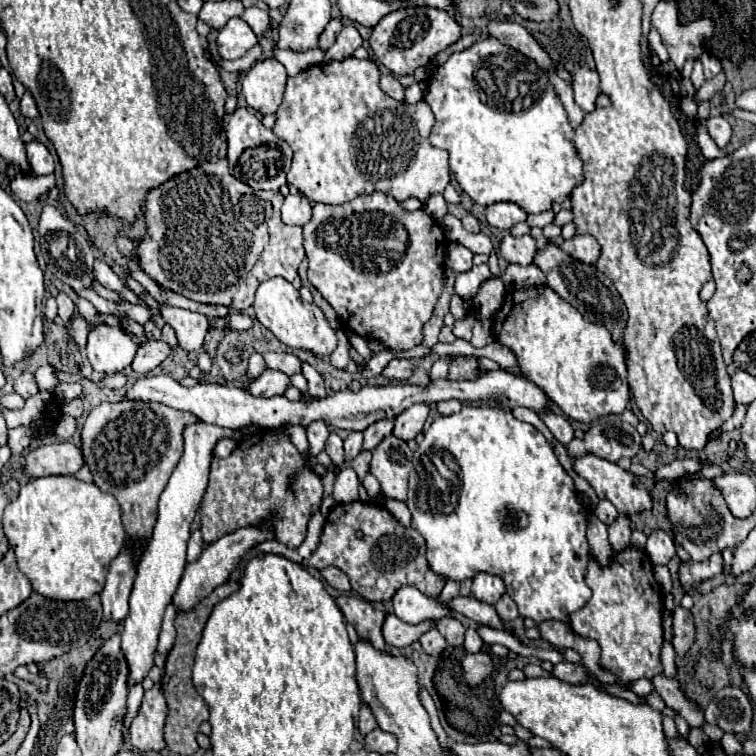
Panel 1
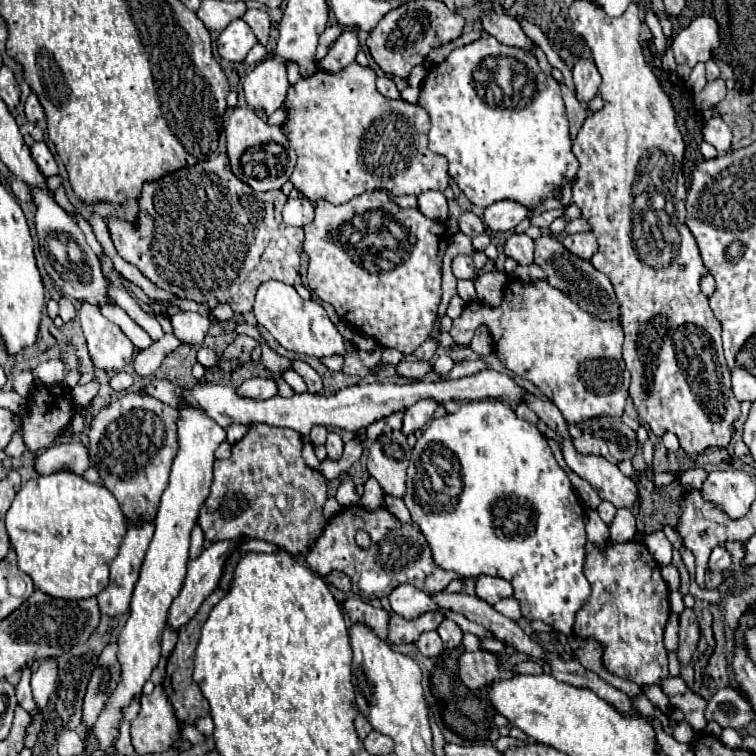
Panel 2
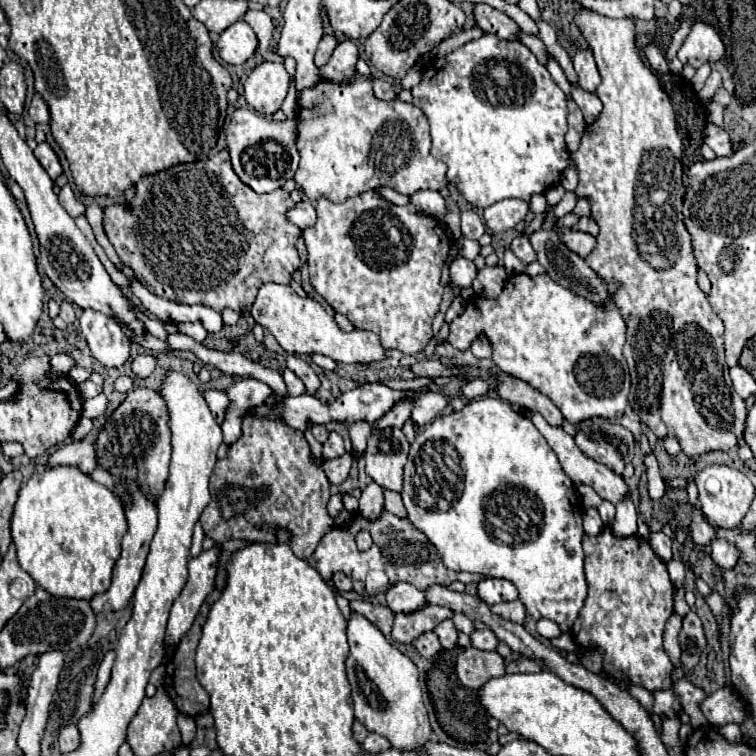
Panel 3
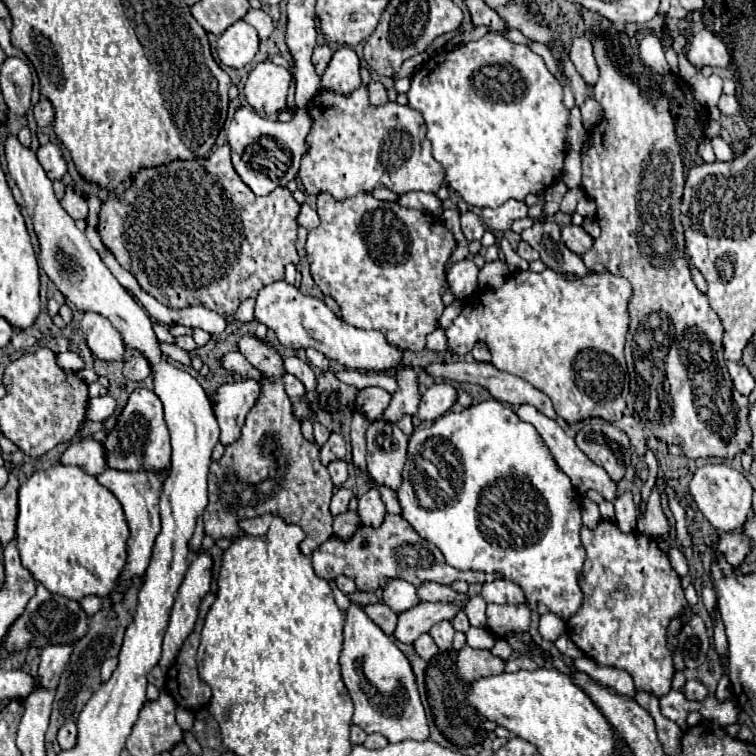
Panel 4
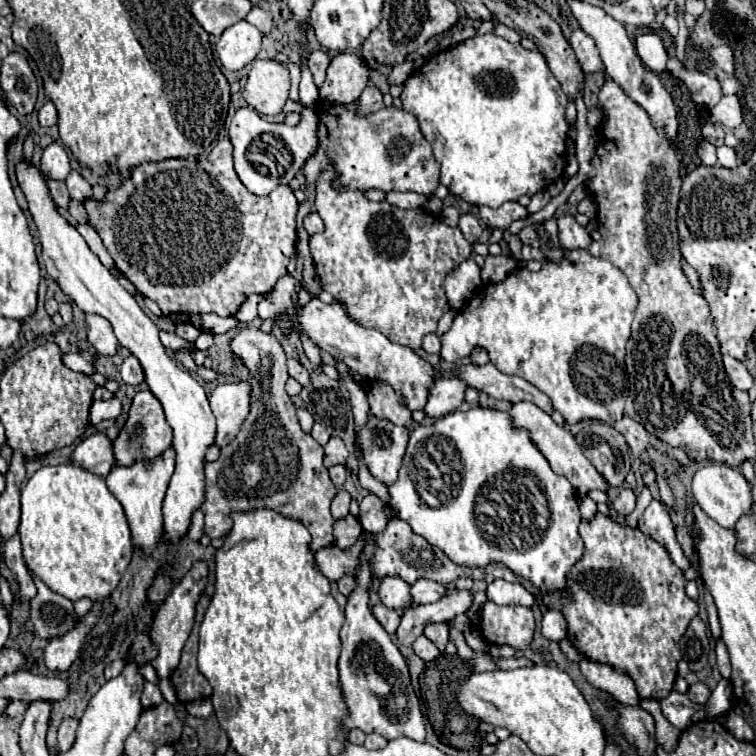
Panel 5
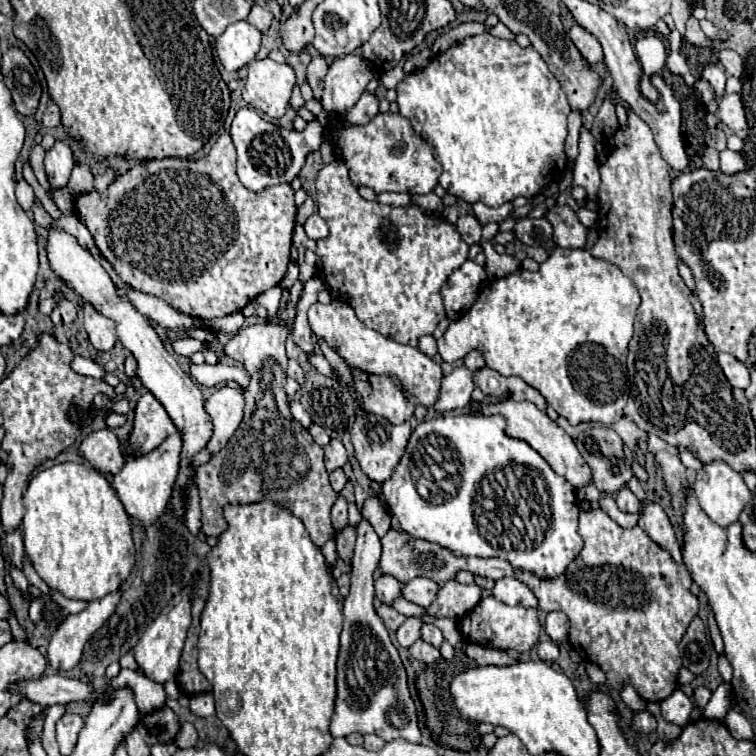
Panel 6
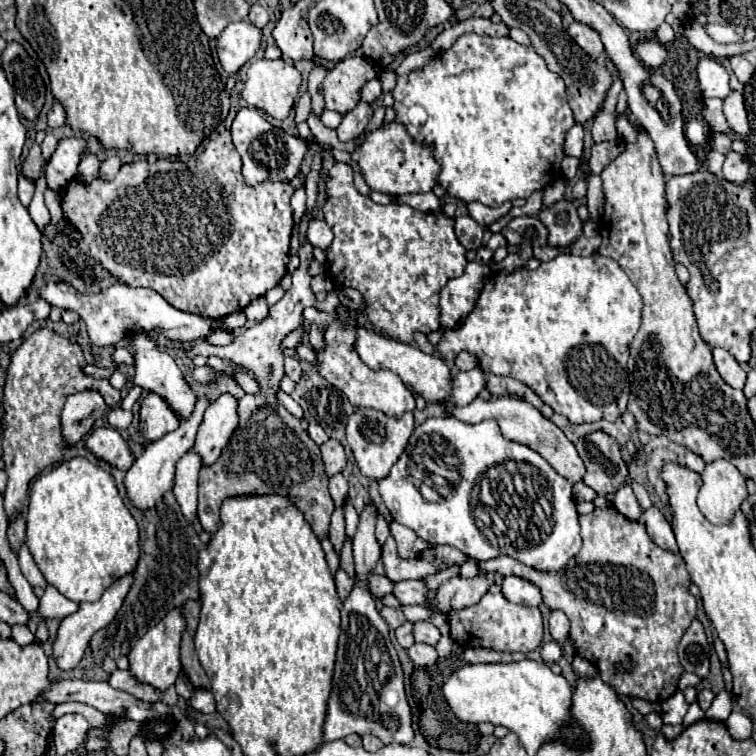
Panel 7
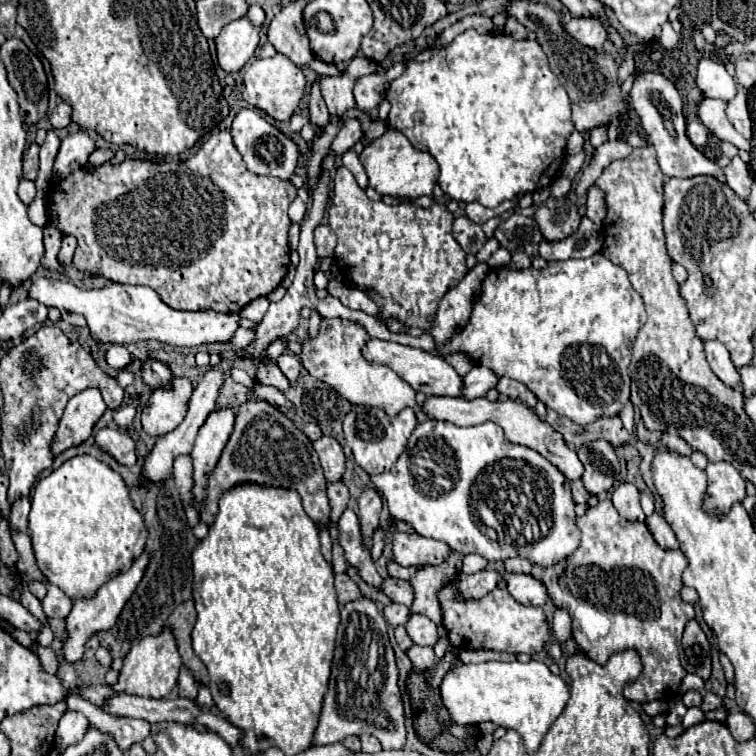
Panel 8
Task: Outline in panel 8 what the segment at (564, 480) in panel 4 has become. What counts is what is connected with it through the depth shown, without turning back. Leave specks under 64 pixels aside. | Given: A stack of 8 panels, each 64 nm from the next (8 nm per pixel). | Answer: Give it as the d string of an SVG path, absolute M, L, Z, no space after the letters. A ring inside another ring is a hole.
M426 420L426 422L422 422L414 428L414 432L408 440L406 452L400 456L400 460L396 460L394 468L390 472L370 475L369 477L376 484L376 488L382 492L384 500L388 502L390 514L396 520L410 524L420 536L434 538L434 540L448 544L452 550L456 550L460 554L478 554L478 556L486 558L488 562L496 562L496 560L504 560L504 558L512 558L512 556L522 556L536 566L548 568L548 566L558 564L560 560L568 558L580 546L580 530L576 528L576 512L574 512L574 500L572 500L572 494L570 494L570 480L556 466L552 466L544 456L540 456L538 452L506 440L502 428L494 422L484 422L484 424L478 424L478 426L464 428L464 426L456 426L452 422L444 422L444 420Z

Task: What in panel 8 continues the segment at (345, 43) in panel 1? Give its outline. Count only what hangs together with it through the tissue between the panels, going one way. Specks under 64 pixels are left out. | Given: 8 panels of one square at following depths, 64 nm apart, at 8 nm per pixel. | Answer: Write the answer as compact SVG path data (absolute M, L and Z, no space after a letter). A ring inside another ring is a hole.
M352 58L348 66L342 70L338 76L324 76L322 78L322 96L326 100L328 112L342 116L348 108L356 106L352 88L360 76L374 74L376 72L376 62L368 58Z

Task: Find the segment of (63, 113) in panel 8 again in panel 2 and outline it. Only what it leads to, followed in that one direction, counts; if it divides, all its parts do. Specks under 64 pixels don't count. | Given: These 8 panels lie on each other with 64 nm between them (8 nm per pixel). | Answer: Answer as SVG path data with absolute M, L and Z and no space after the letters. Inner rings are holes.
M30 94L26 98L26 104L24 104L24 112L26 112L26 118L30 122L38 122L38 120L44 120L44 112L42 112L42 106L38 102L38 98L34 94Z

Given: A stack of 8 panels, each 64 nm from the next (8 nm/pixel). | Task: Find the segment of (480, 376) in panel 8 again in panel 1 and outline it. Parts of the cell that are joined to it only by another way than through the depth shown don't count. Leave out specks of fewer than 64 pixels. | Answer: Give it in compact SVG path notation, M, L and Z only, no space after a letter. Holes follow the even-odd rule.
M414 404L412 408L404 410L394 420L394 436L408 442L416 438L416 434L422 432L424 420L428 418L428 406L426 404Z

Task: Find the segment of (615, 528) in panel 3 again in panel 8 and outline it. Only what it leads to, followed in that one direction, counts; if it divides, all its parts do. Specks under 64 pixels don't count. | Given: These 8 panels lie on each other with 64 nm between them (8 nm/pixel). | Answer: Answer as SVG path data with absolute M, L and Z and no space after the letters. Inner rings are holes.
M620 484L614 492L612 492L612 504L618 510L620 516L624 516L626 520L638 520L644 522L644 512L640 508L640 500L638 500L638 488L634 484Z

